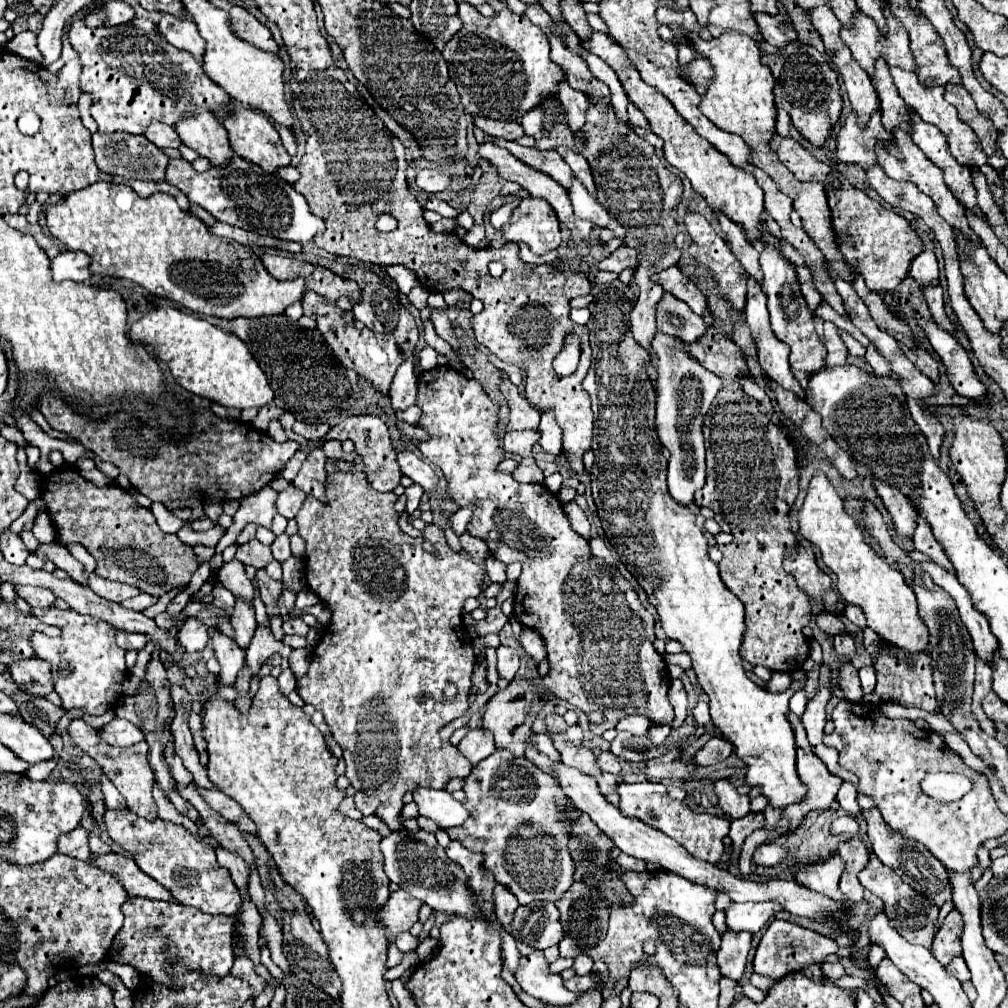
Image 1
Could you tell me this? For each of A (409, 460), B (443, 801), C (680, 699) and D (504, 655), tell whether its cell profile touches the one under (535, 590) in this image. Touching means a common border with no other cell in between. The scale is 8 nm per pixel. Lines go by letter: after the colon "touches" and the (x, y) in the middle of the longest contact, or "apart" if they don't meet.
A: touches (429, 462)
B: apart
C: touches (670, 702)
D: apart

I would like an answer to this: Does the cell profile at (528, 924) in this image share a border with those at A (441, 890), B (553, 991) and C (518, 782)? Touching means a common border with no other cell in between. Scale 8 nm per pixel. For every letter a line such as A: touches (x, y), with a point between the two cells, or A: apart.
A: touches (516, 944)
B: touches (532, 952)
C: touches (538, 899)

